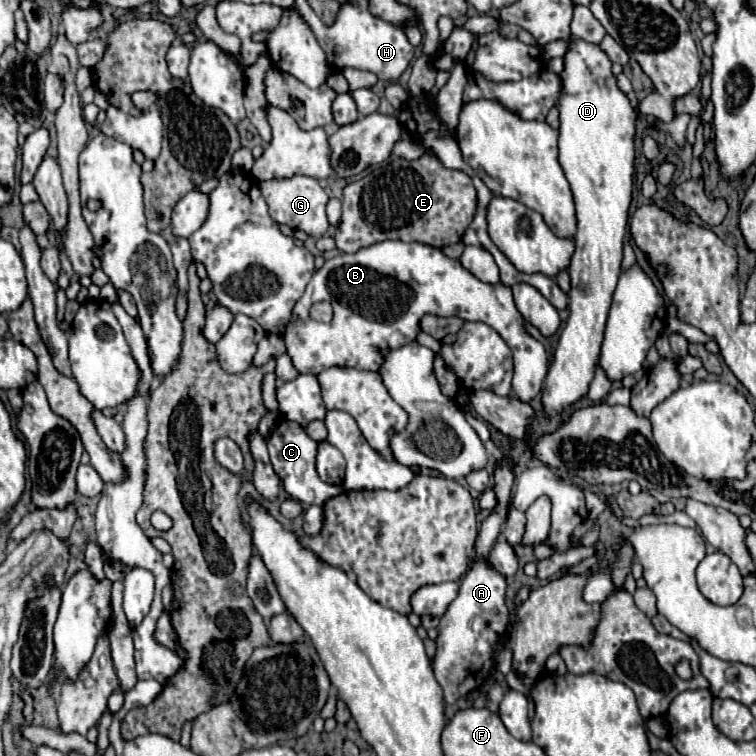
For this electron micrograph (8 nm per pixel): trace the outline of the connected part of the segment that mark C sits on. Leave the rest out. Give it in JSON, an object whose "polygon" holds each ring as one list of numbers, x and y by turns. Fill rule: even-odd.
{"polygon":[[281,418,277,430,267,438,267,448,269,448,269,456,271,456,271,464,277,472,277,476,281,478,287,494,303,504,317,504,323,506,329,498,337,496,343,492,341,486,329,486,327,482,323,482,315,470,315,456,317,456,317,442,311,440,303,426,299,426,297,422,285,420]]}

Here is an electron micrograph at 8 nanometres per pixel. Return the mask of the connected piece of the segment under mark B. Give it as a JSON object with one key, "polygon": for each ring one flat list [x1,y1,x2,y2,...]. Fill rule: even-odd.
{"polygon":[[385,240,361,248,355,254,341,254,327,260,323,268,313,274,305,294,295,304,283,340,299,374,319,374,331,366,379,370,383,364,379,350,413,342,419,334,419,320,425,314,457,316,469,322,479,320,495,328,513,352,513,392,523,402,531,402,541,392,549,358,545,346,525,332,525,320,515,308,511,288,501,282,479,282,459,260,447,258,439,248,427,244],[323,300,333,304,331,324,315,322,309,316,309,306]]}

